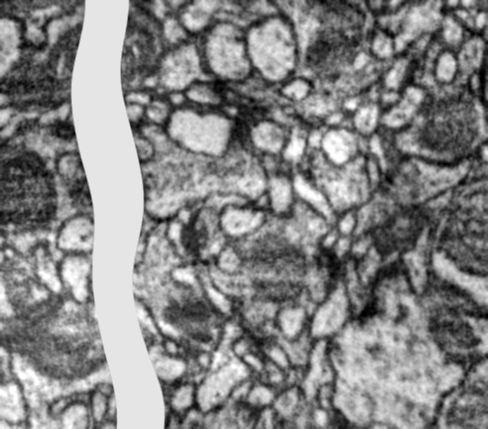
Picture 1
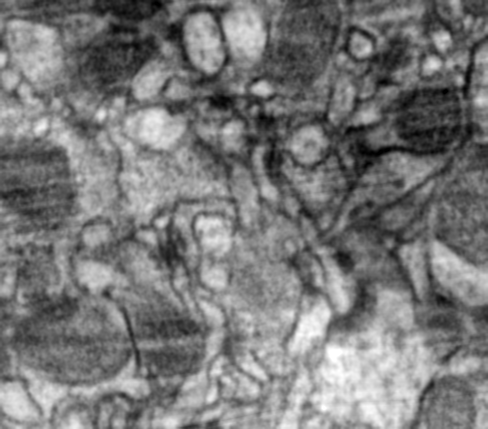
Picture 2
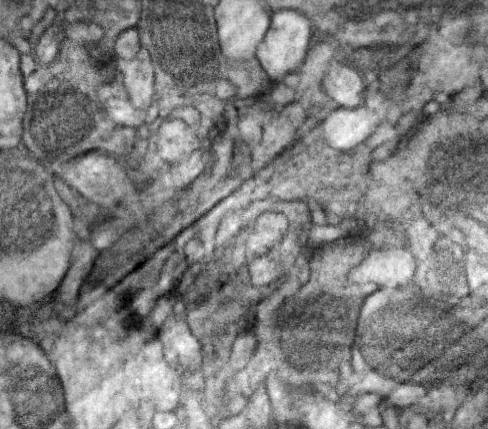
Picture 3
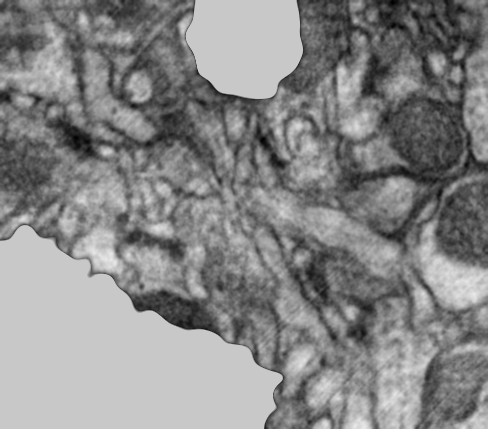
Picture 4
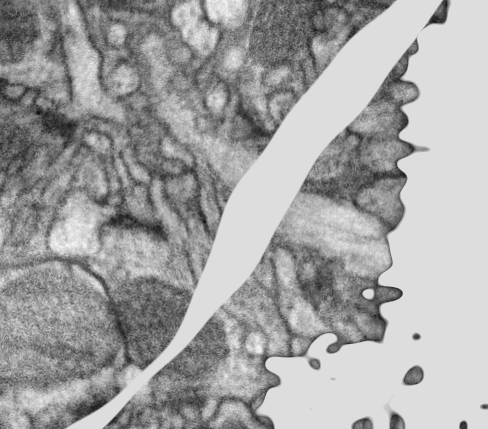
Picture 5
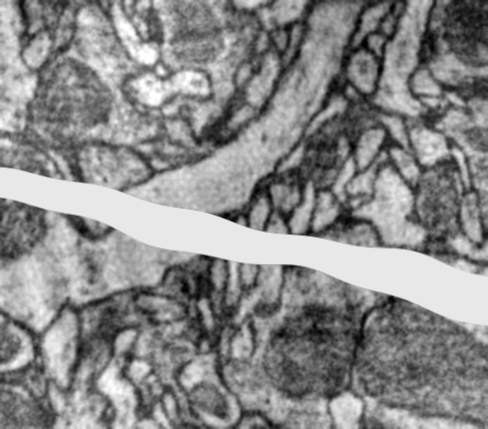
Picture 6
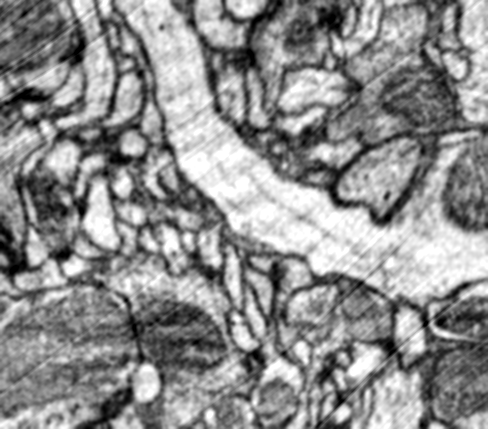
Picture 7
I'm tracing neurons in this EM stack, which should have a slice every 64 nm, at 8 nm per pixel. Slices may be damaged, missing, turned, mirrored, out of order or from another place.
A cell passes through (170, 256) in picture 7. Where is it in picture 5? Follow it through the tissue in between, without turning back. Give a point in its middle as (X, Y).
(135, 202)

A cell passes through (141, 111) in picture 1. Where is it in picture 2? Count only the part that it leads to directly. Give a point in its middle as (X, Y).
(100, 115)

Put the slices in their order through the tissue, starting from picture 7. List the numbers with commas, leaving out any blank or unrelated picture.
7, 6, 5, 4, 3, 2, 1

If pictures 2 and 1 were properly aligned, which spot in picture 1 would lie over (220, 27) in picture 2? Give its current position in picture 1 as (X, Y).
(243, 36)

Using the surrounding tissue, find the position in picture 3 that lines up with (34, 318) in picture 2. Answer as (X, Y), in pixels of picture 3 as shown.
(454, 320)

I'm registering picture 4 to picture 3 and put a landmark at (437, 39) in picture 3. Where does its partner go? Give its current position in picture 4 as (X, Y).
(56, 42)

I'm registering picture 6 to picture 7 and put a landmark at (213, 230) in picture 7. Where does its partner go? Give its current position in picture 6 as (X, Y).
(270, 204)

